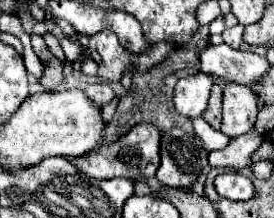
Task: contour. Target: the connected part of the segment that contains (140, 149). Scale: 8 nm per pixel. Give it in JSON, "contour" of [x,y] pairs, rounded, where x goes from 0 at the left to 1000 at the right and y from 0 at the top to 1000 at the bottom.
{"contour":[[[518,560],[504,578],[489,578],[460,624],[445,624],[431,651],[372,670],[358,697],[328,706],[328,716],[299,716],[299,725],[270,725],[255,734],[292,789],[307,789],[314,807],[336,817],[423,817],[423,807],[453,807],[453,817],[555,817],[577,780],[577,743],[584,743],[584,624],[591,606],[540,560]]]}

